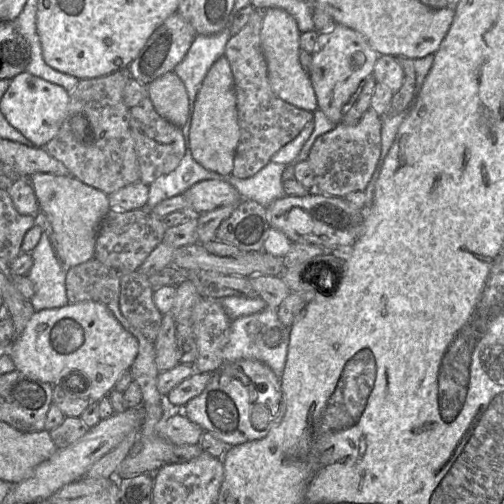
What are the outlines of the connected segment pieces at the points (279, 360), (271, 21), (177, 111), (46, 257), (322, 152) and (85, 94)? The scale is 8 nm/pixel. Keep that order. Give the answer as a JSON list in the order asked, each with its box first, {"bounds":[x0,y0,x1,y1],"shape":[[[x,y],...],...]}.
[{"bounds":[223,306,290,378],"shape":[[[266,306],[261,312],[232,320],[229,341],[223,350],[224,363],[257,360],[266,364],[280,378],[284,372],[289,338],[290,328],[279,320],[277,309]]]},{"bounds":[261,8,318,112],"shape":[[[269,8],[262,12],[261,49],[267,63],[268,80],[273,92],[291,105],[314,112],[318,107],[315,92],[309,74],[303,70],[299,61],[300,35],[295,19],[285,10]]]},{"bounds":[146,72,189,128],"shape":[[[167,72],[146,87],[155,111],[165,120],[182,128],[189,111],[189,99],[182,80],[174,72]]]},{"bounds":[26,231,69,312],"shape":[[[43,231],[31,255],[33,265],[26,277],[34,285],[34,295],[30,302],[35,312],[69,304],[65,284],[68,268],[65,268],[56,256],[49,232]]]},{"bounds":[306,108,382,197],"shape":[[[370,108],[363,114],[363,116],[360,118],[360,120],[356,124],[345,125],[345,124],[339,123],[332,130],[326,132],[325,134],[321,136],[318,136],[311,147],[308,159],[306,159],[315,177],[315,191],[310,191],[310,192],[317,192],[323,195],[330,195],[330,196],[336,196],[336,197],[344,197],[351,192],[364,191],[373,175],[376,164],[380,157],[381,127],[382,127],[382,118],[373,109]]]},{"bounds":[43,67,140,195],"shape":[[[127,67],[107,76],[79,81],[69,92],[66,115],[58,133],[43,147],[50,156],[68,169],[71,176],[106,195],[140,180],[140,167],[129,126],[130,108],[123,100],[123,91],[130,78]]]}]

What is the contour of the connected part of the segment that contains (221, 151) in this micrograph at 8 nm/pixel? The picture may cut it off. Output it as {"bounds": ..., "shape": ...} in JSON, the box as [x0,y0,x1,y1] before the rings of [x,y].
{"bounds":[189,55,239,176],"shape":[[[223,55],[210,67],[197,93],[189,131],[189,147],[198,164],[227,176],[232,173],[239,139],[234,79],[229,62]]]}

